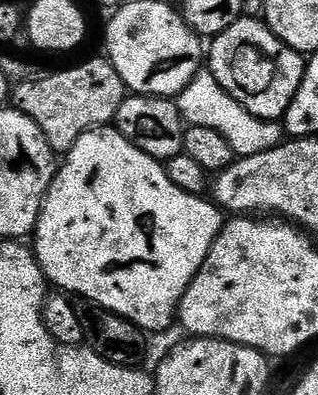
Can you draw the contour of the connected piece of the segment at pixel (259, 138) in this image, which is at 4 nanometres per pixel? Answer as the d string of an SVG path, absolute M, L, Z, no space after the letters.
M208 69L198 72L198 76L176 96L176 102L183 120L189 126L216 129L216 133L220 133L224 137L224 141L228 141L235 156L264 153L283 142L284 127L281 122L261 119L248 113L248 109L244 109L244 105L240 105L240 101L233 99Z

